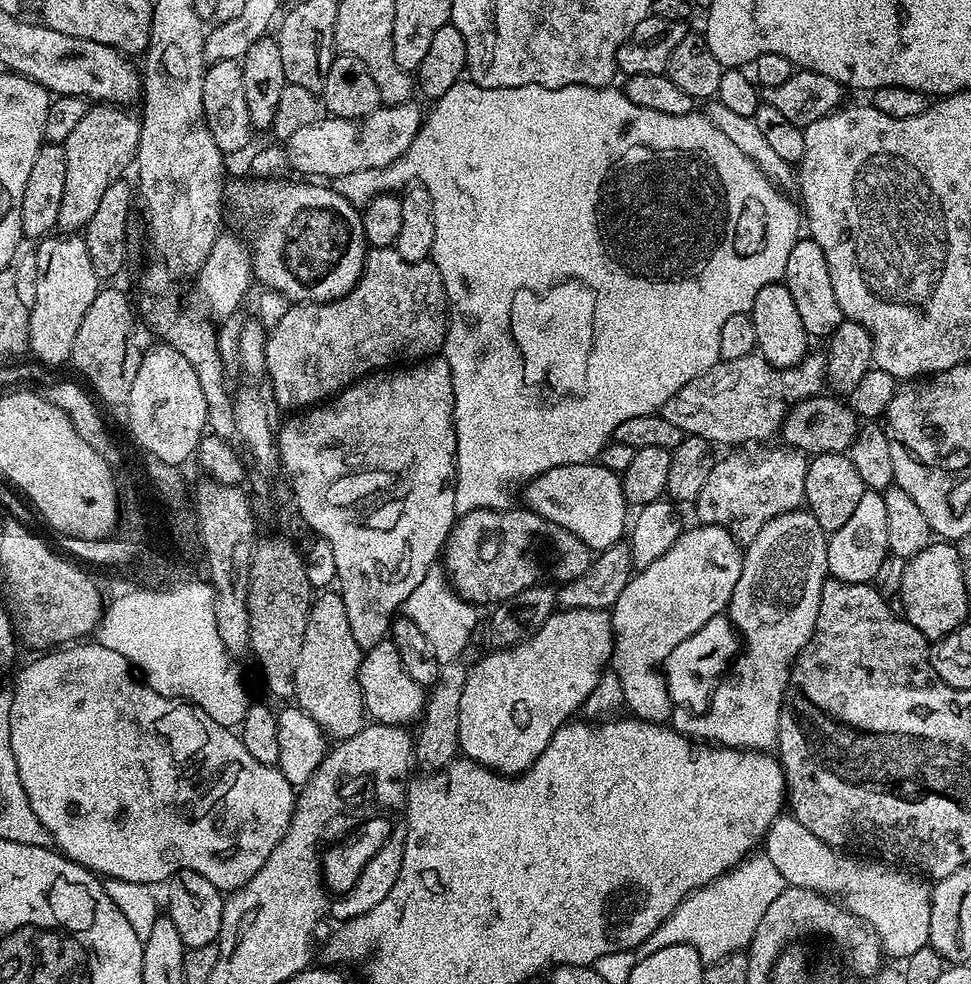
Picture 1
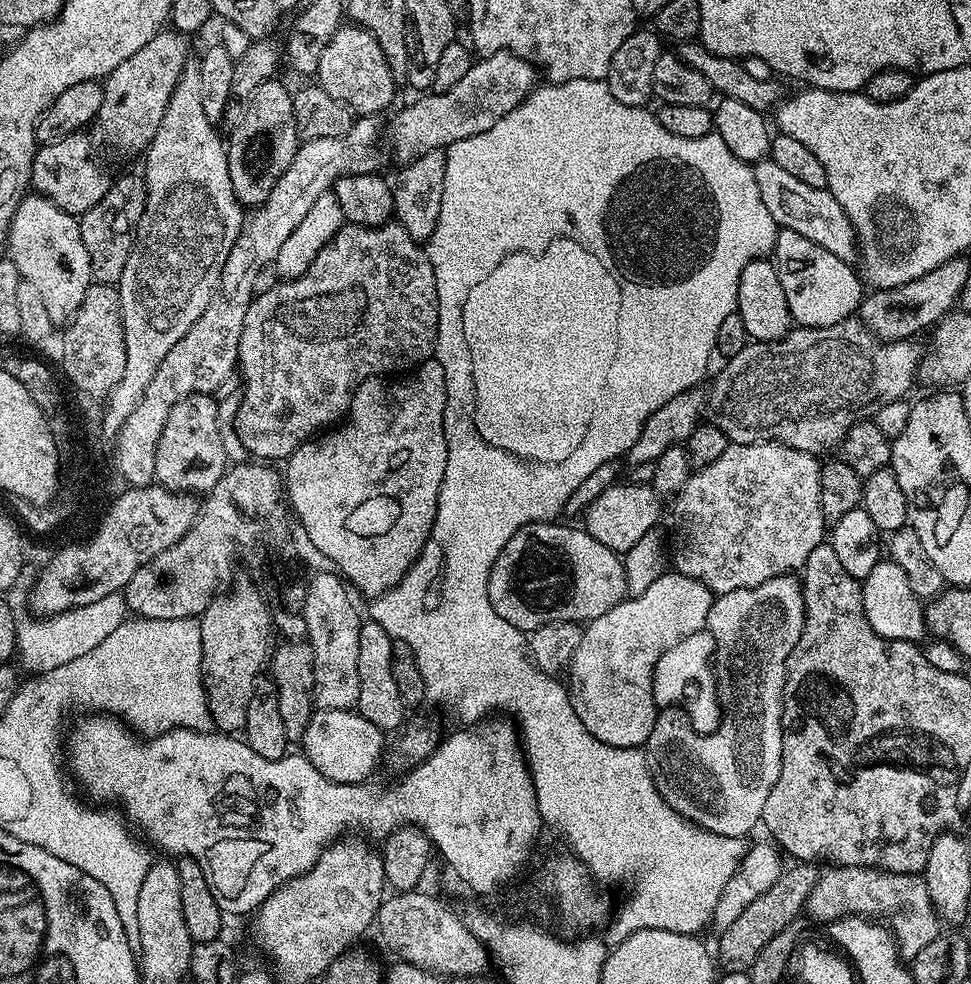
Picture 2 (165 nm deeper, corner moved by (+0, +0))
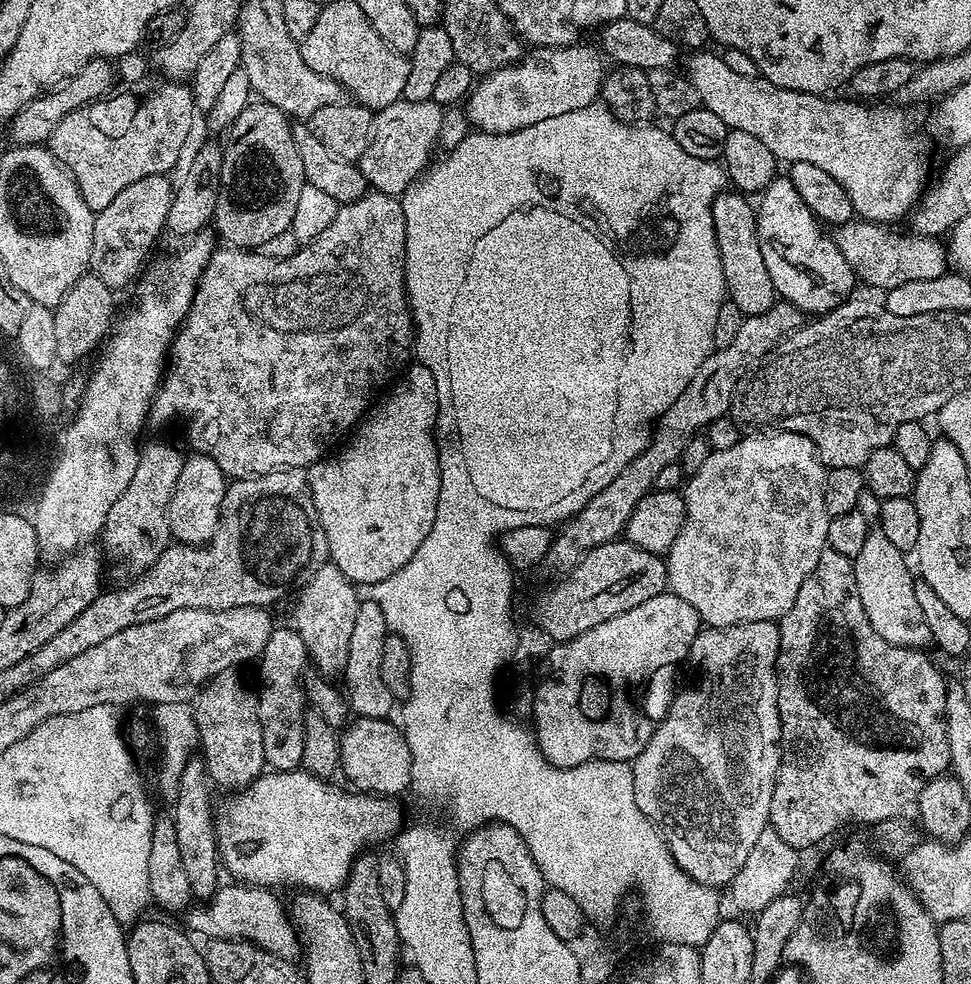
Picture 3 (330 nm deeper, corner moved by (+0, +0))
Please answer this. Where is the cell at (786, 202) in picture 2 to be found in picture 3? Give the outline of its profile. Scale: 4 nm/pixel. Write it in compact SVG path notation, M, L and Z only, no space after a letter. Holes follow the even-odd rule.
M853 218L835 229L834 239L838 250L850 262L853 272L872 288L887 290L902 282L914 282L922 278L938 278L950 268L950 253L939 239L931 236L908 234L895 236L887 227L875 222Z

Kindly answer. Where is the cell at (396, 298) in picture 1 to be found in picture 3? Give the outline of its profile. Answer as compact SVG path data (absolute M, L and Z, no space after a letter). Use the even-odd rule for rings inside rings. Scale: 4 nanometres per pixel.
M369 190L362 198L358 198L358 202L350 202L349 204L341 204L337 207L334 214L334 222L330 222L330 226L326 226L326 230L322 230L318 234L318 238L314 238L308 244L303 245L293 256L284 256L281 260L275 260L272 256L260 256L256 250L237 250L231 246L224 246L213 251L210 262L206 266L206 270L200 275L200 281L196 287L196 293L192 299L190 310L184 316L184 322L176 329L176 336L172 339L172 347L170 355L166 361L166 371L161 379L160 388L156 392L156 396L152 399L152 405L148 408L146 417L147 423L152 424L156 428L160 428L163 424L168 424L171 420L176 420L179 416L185 416L188 419L188 440L192 443L191 451L193 453L209 456L214 458L214 462L224 471L225 477L228 478L247 478L249 476L264 476L267 472L275 472L286 468L302 468L307 469L318 460L323 460L326 453L333 447L331 446L335 440L343 441L346 434L351 433L353 429L359 425L362 417L365 415L364 399L371 392L379 390L383 384L391 385L403 373L406 365L409 363L410 357L414 352L414 325L412 323L412 310L408 306L408 287L404 281L404 247L406 246L406 222L404 221L404 205L397 197L390 194L382 194L375 190Z

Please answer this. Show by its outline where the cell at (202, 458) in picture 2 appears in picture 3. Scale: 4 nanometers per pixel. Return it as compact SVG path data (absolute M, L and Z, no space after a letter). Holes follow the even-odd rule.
M192 454L187 457L178 474L174 494L170 494L168 507L168 530L171 539L178 544L207 545L220 525L224 495L229 481L214 458Z

